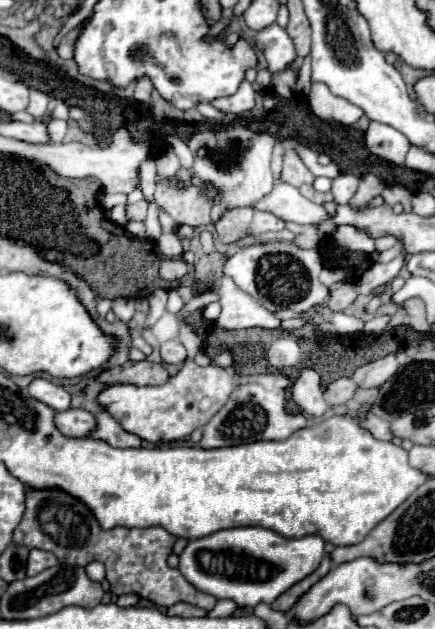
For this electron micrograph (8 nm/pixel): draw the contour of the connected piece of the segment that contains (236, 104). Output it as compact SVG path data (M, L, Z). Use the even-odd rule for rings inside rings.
M242 80L238 86L238 92L234 96L222 96L218 100L212 100L212 106L222 110L222 112L232 112L232 114L242 114L246 110L252 110L255 106L256 92L250 82Z

